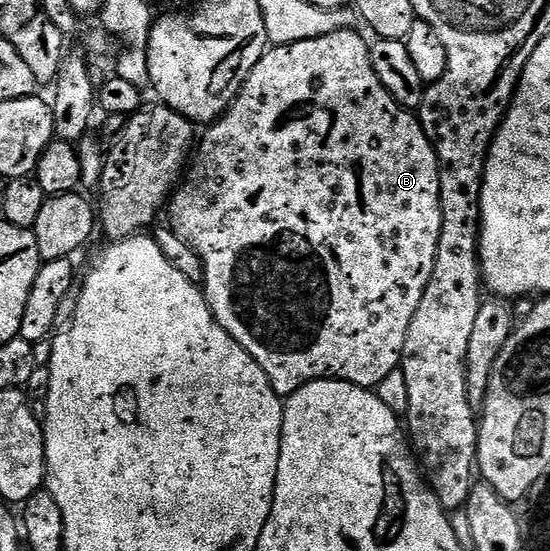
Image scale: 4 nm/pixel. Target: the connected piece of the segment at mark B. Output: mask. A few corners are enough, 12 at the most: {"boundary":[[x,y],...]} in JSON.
{"boundary":[[358,29],[271,46],[169,199],[284,400],[400,369],[439,158]]}

